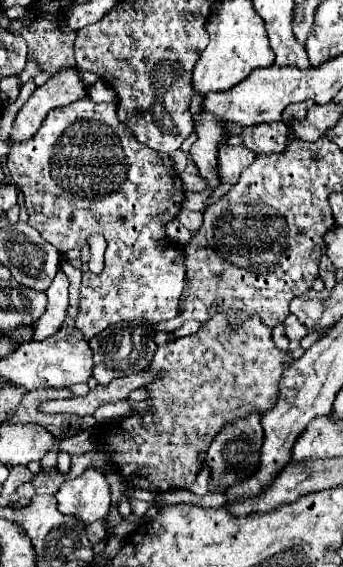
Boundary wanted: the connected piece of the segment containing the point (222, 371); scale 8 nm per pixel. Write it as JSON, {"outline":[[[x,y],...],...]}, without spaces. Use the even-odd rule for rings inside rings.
{"outline":[[[214,314],[206,324],[202,324],[198,334],[176,338],[170,344],[158,346],[148,368],[152,372],[162,372],[162,378],[146,386],[150,394],[150,398],[146,400],[148,410],[136,410],[132,416],[114,424],[112,432],[102,438],[110,444],[108,456],[114,462],[116,470],[126,478],[126,482],[148,492],[190,488],[190,484],[196,480],[198,470],[202,468],[198,454],[208,448],[216,432],[220,432],[226,422],[242,418],[250,412],[266,412],[274,406],[278,398],[278,384],[284,368],[288,366],[288,358],[290,352],[282,352],[274,346],[272,328],[264,326],[258,316],[250,316],[240,328],[234,330],[228,328],[226,314]]]}

